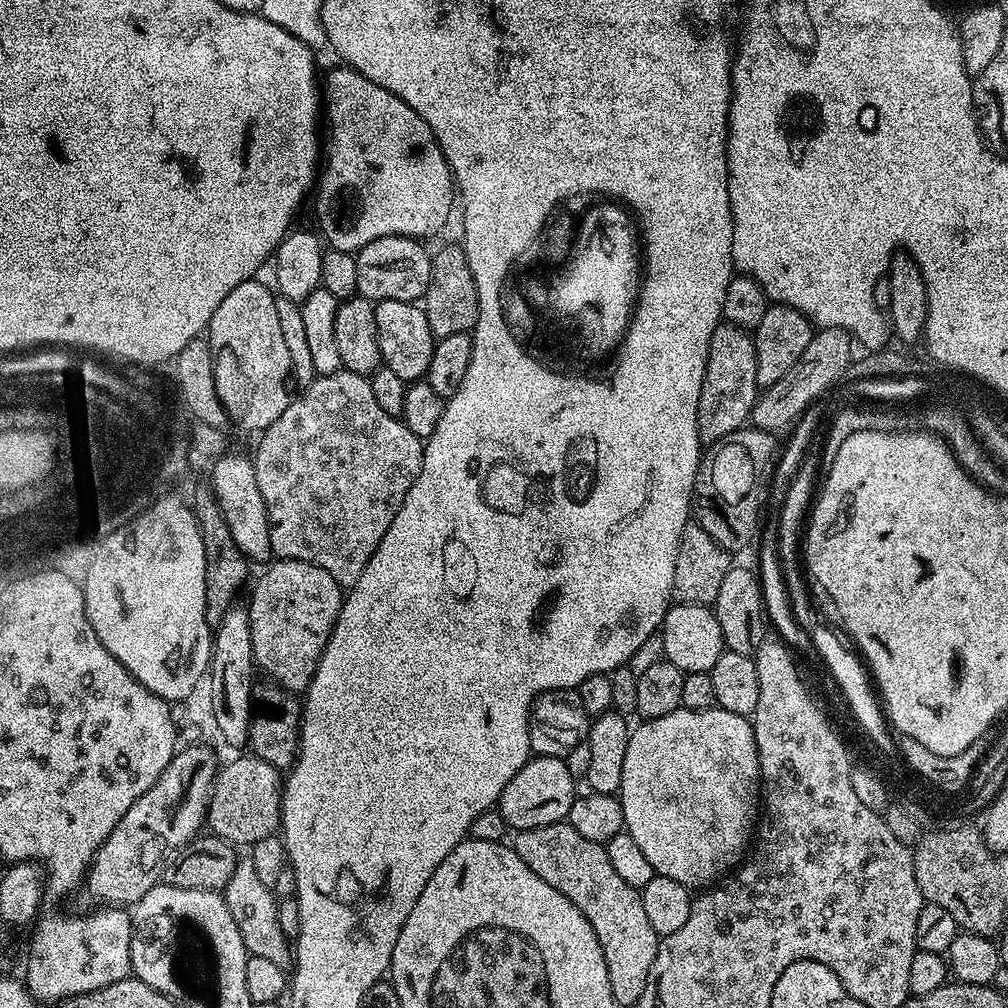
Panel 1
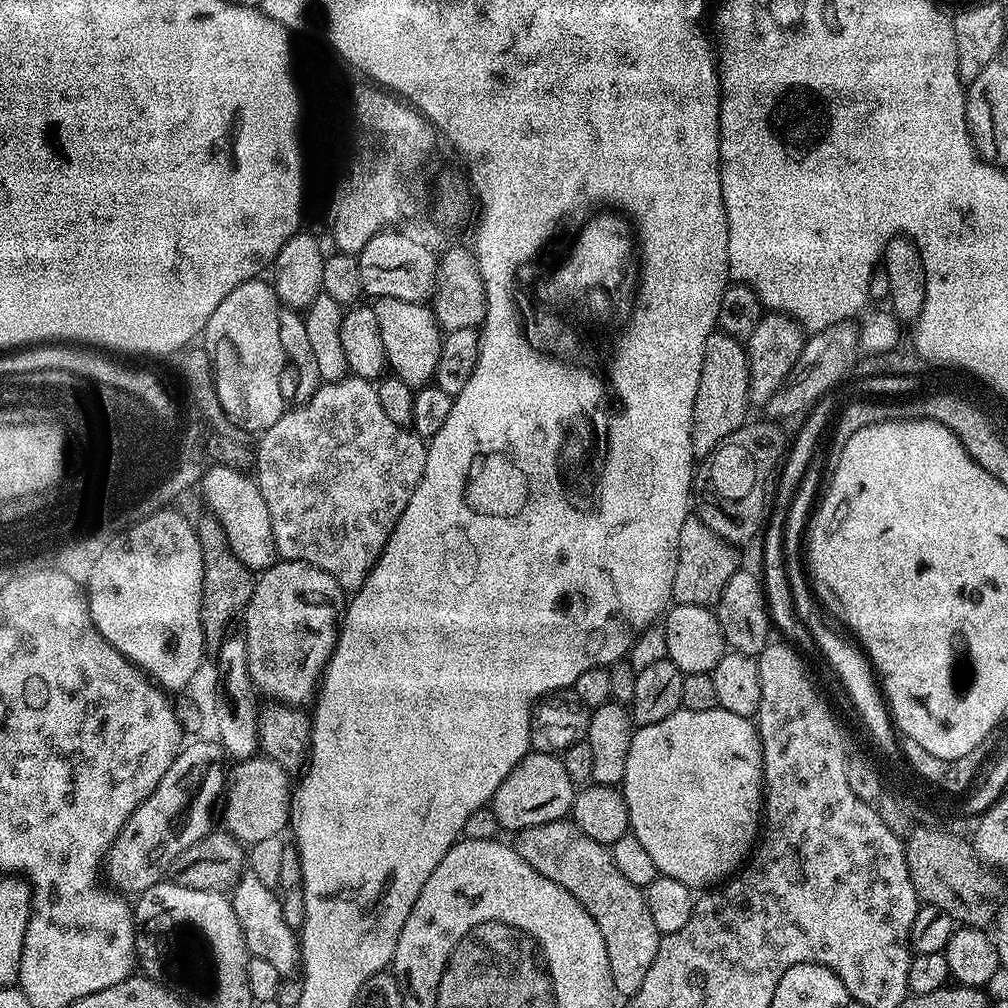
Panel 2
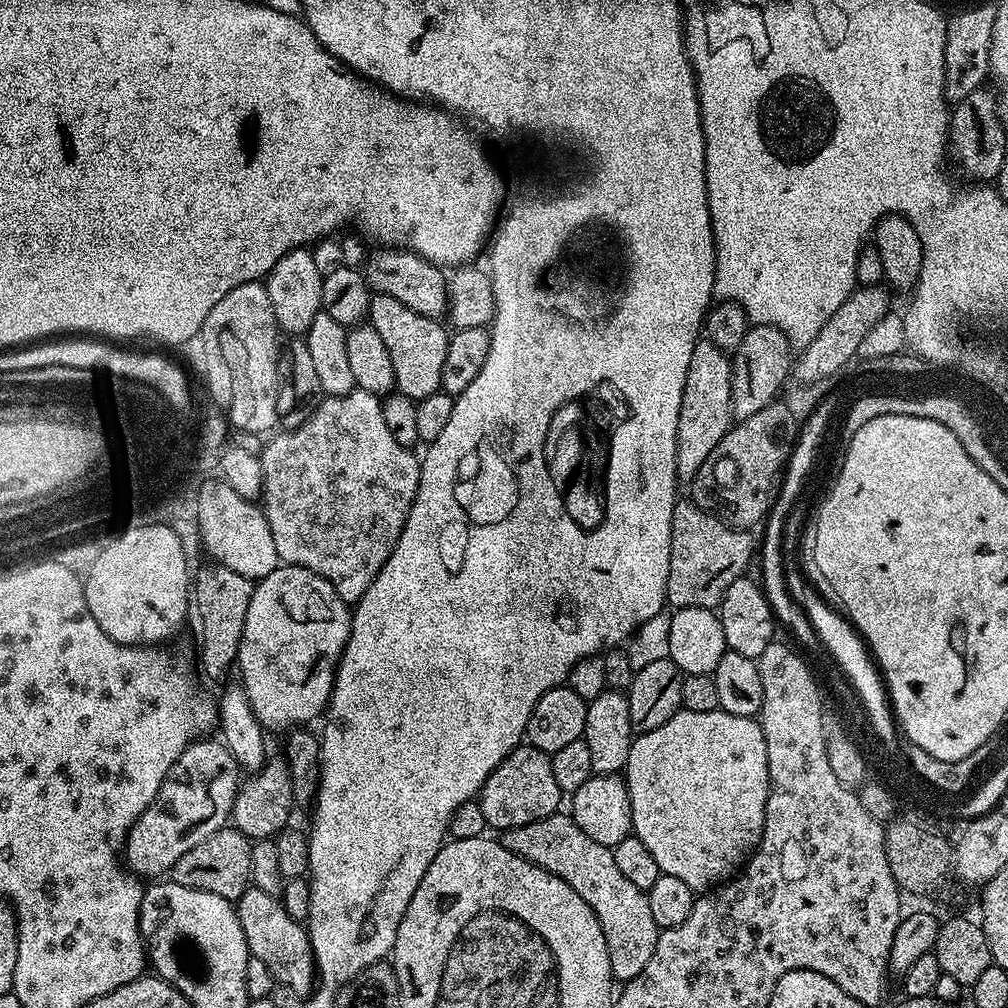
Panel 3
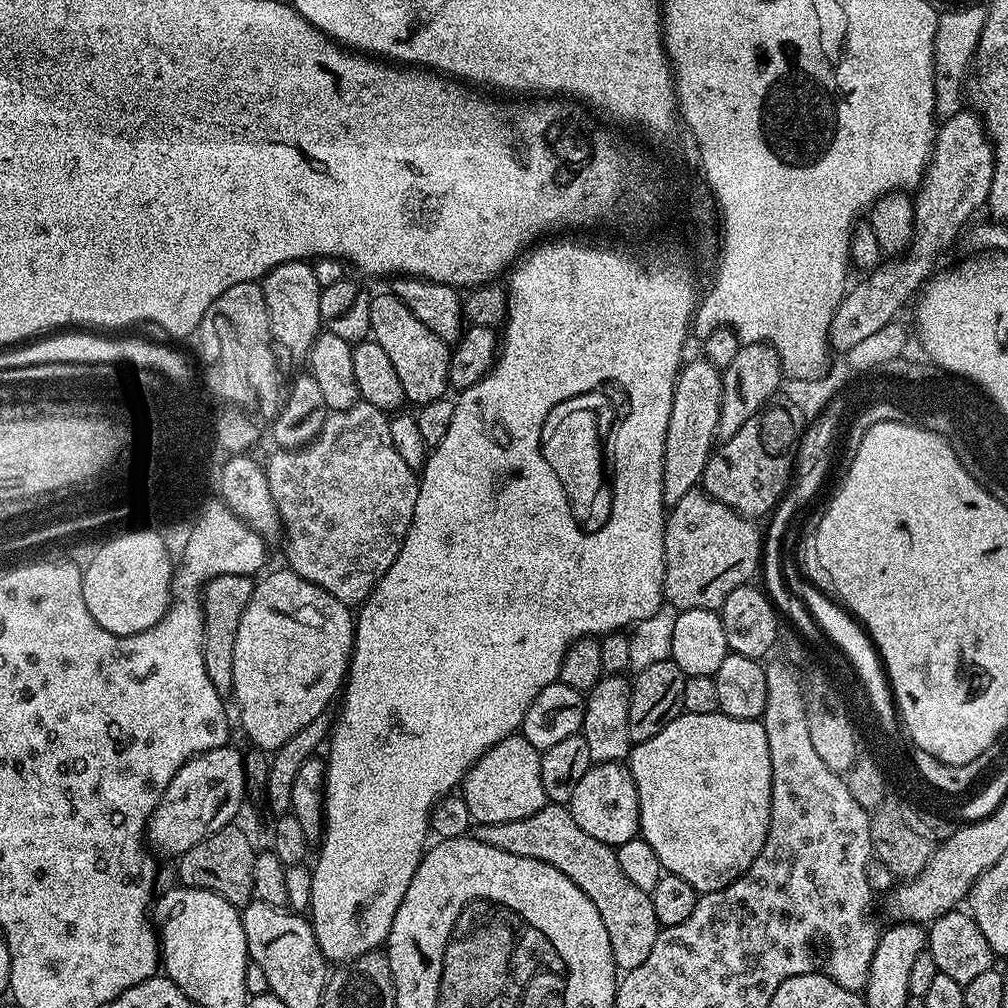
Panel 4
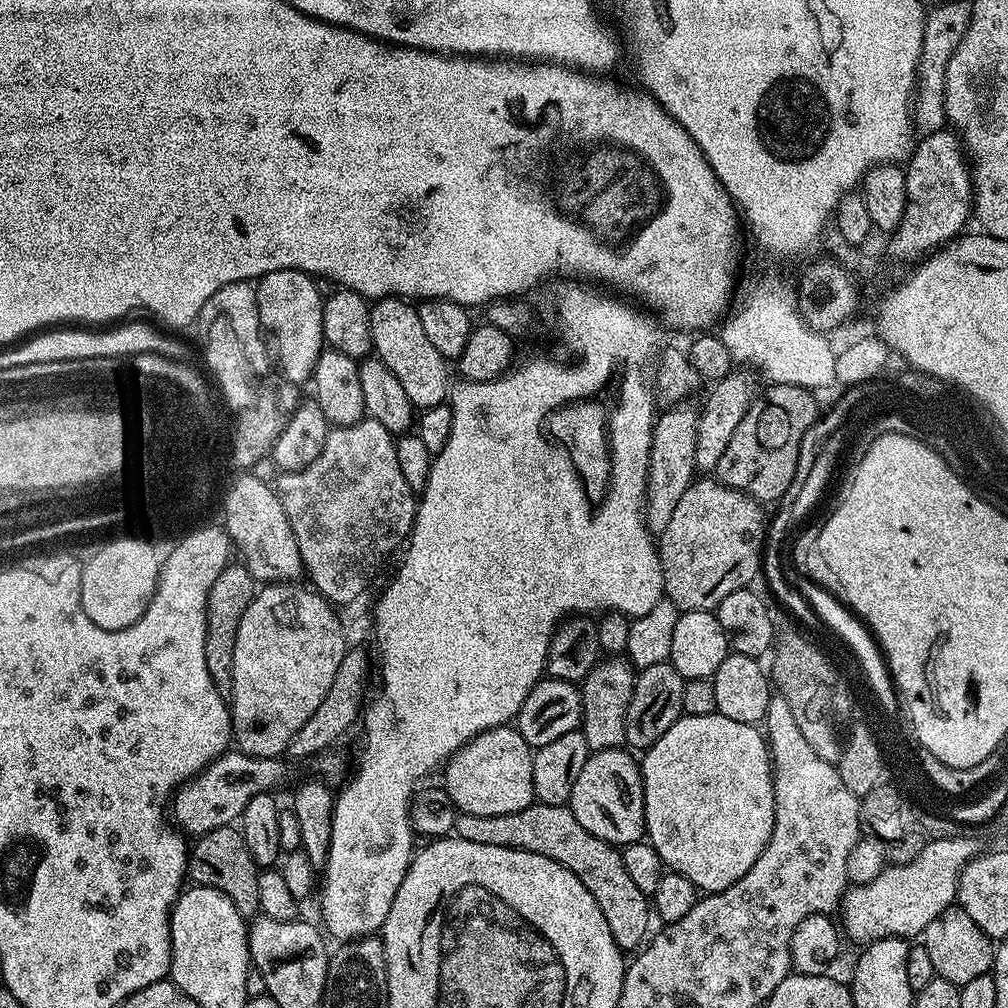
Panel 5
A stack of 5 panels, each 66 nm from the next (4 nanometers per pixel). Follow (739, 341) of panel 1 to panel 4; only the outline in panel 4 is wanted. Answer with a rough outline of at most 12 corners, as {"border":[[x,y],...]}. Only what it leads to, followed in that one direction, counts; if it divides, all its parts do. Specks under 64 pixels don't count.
{"border":[[697,358],[676,377],[664,503],[704,479],[717,443],[722,372]]}

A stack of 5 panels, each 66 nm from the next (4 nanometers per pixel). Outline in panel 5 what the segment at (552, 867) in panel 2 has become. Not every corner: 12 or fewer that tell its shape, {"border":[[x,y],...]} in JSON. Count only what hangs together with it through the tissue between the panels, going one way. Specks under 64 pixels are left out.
{"border":[[571,808],[460,814],[466,842],[526,850],[590,890],[621,950],[649,935],[649,897],[621,849]]}

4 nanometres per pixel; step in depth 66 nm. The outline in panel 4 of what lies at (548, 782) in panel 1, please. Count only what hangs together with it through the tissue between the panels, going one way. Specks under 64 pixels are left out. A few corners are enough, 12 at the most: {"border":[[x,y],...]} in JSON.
{"border":[[498,742],[462,781],[476,824],[514,822],[549,803],[540,752]]}

